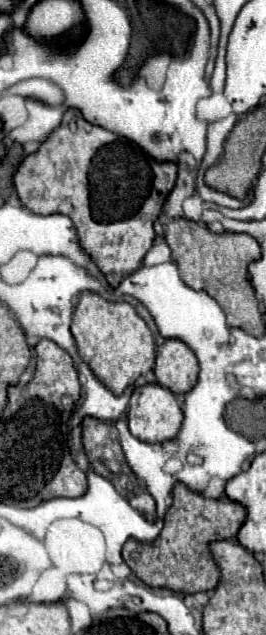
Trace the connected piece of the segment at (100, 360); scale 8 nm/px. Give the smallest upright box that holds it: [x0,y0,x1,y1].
[71,292,155,396]

